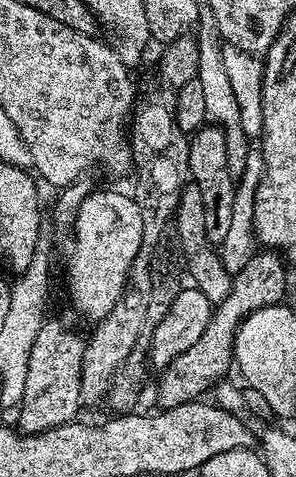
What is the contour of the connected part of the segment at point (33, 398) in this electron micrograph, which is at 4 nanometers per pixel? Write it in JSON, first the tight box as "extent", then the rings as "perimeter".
{"extent":[17,317,84,434],"perimeter":[[[51,317],[46,319],[42,328],[38,330],[33,347],[30,348],[29,367],[26,369],[25,389],[22,400],[17,407],[19,413],[18,429],[24,434],[40,434],[43,431],[61,427],[78,417],[78,410],[82,409],[81,394],[81,364],[84,358],[84,339],[63,321]]]}

